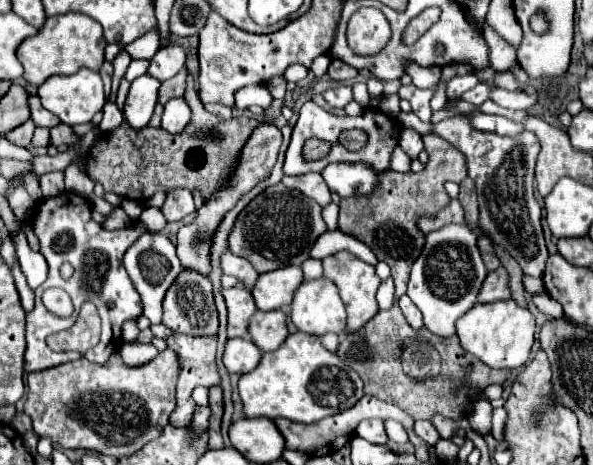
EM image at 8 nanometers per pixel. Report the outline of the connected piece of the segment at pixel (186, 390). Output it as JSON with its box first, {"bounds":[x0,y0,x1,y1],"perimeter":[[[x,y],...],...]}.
{"bounds":[168,334,220,426],"perimeter":[[[172,334],[168,340],[168,348],[172,348],[174,352],[178,352],[180,362],[182,362],[182,372],[178,378],[178,386],[176,386],[176,400],[178,406],[170,416],[170,424],[172,426],[190,426],[192,422],[192,414],[196,410],[196,402],[192,400],[192,390],[196,386],[220,386],[220,374],[218,374],[218,366],[216,366],[216,336],[186,336],[186,334]]]}

